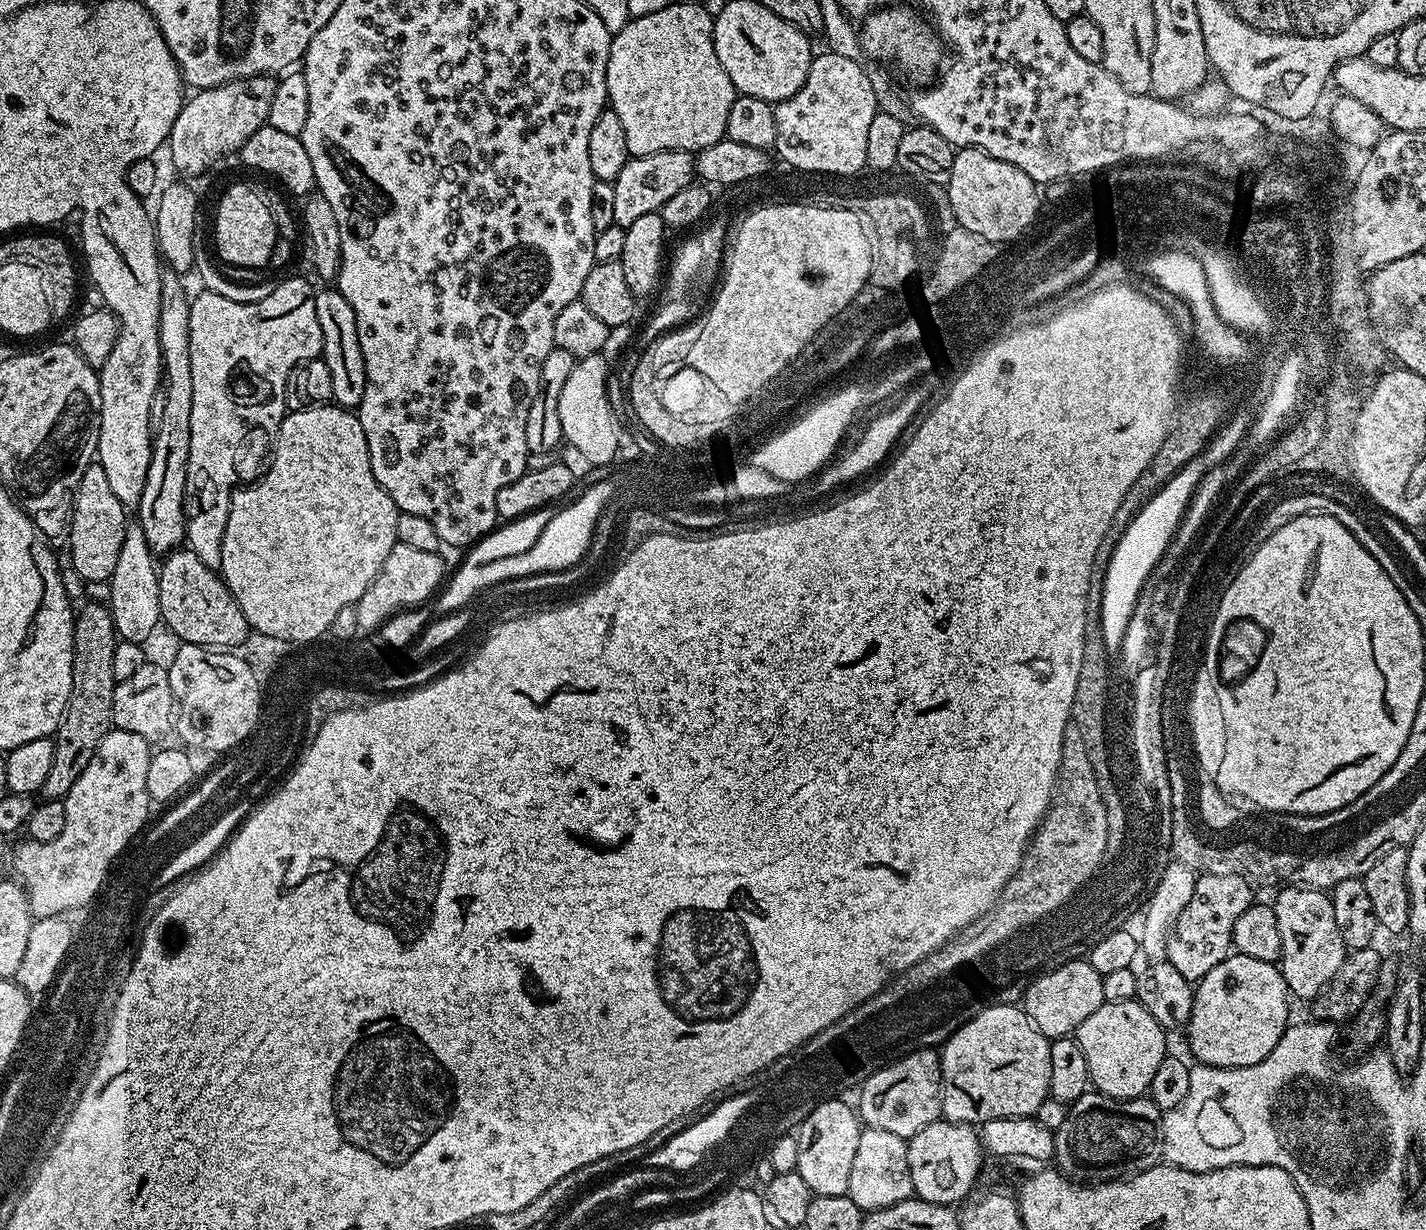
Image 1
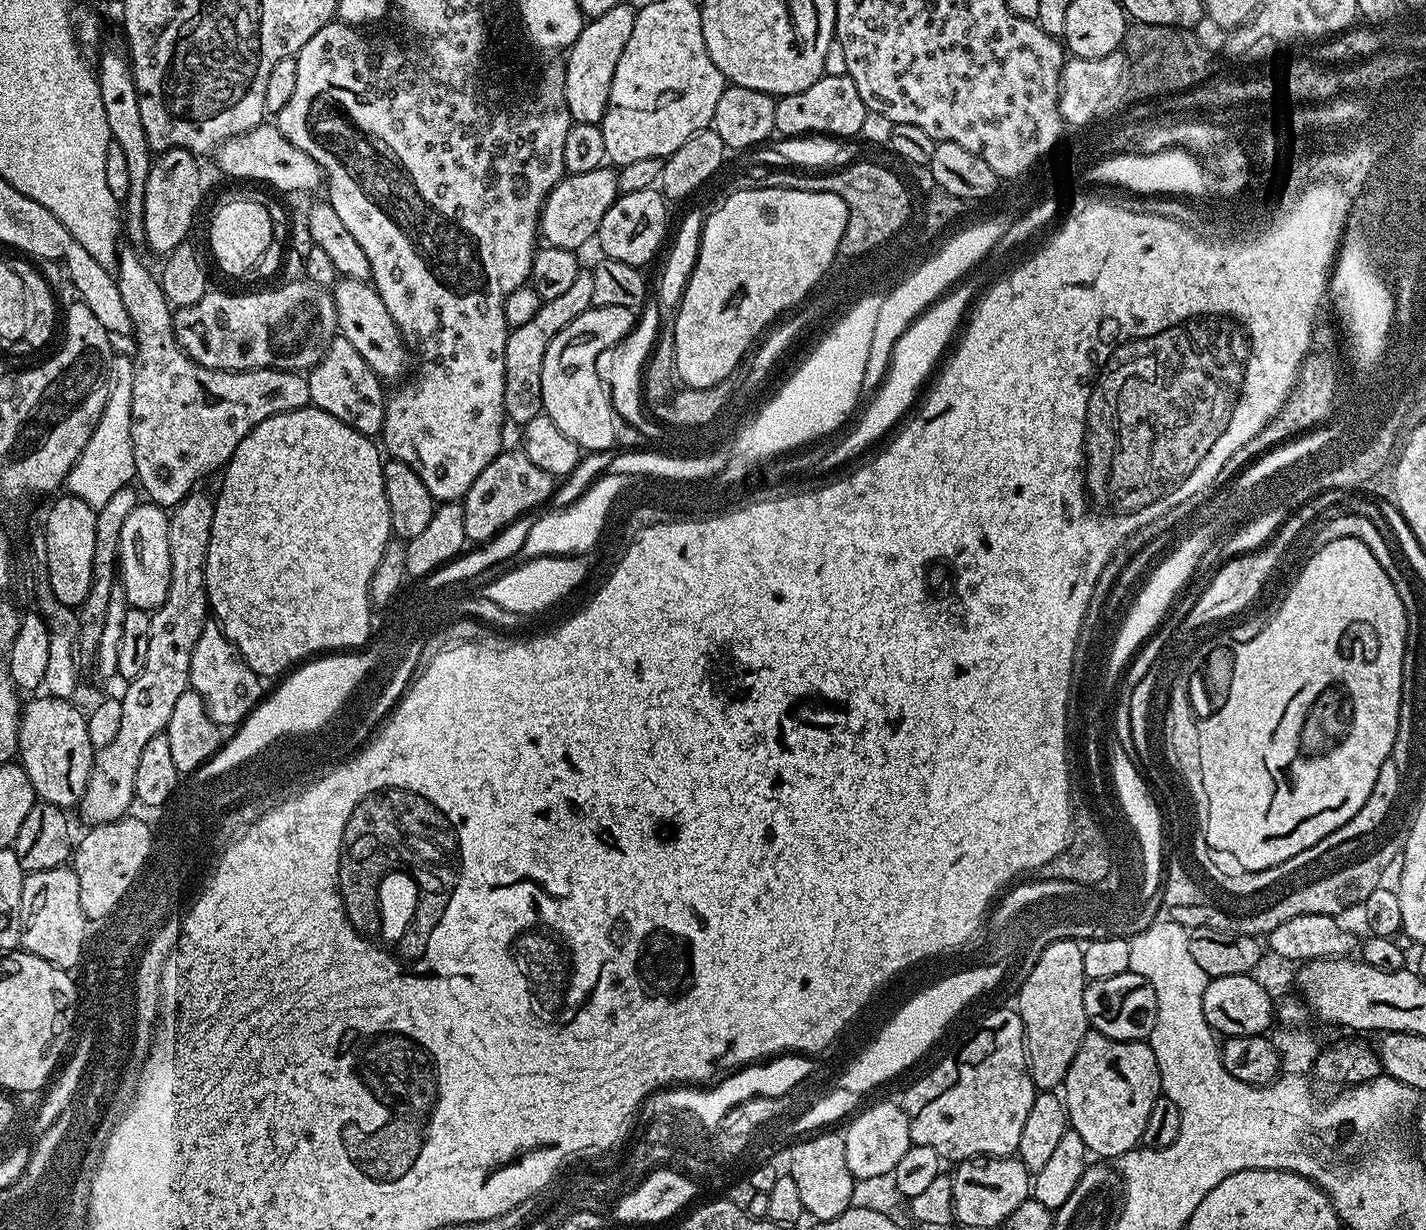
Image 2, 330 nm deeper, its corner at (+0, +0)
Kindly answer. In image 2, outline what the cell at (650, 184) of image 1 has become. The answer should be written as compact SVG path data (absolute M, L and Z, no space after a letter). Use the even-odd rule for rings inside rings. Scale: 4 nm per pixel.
M605 166L586 170L586 174L568 174L558 181L544 200L544 209L540 212L539 235L544 236L553 248L571 248L580 250L580 247L589 239L595 237L598 226L610 210L617 196L621 195L618 186L618 175L611 167Z

